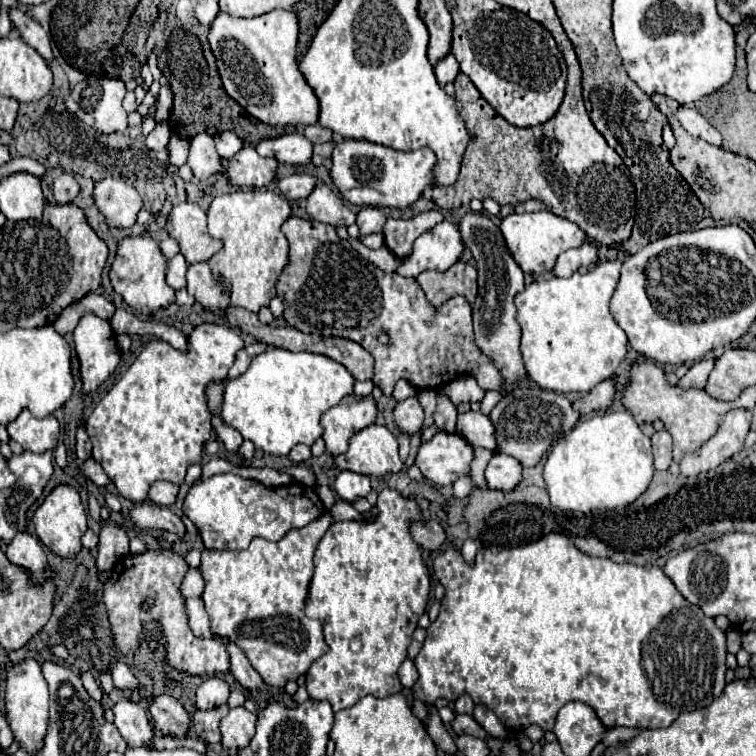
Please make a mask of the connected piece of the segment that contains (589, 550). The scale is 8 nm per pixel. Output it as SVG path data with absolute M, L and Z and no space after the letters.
M576 537L574 539L574 545L582 553L586 553L590 557L606 557L606 553L608 553L606 545L600 539L596 539L596 537Z

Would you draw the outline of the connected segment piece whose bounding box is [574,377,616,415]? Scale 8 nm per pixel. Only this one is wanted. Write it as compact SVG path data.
M608 377L602 383L598 383L586 397L574 401L574 409L578 409L582 415L588 415L594 409L606 409L612 405L616 393L616 379Z

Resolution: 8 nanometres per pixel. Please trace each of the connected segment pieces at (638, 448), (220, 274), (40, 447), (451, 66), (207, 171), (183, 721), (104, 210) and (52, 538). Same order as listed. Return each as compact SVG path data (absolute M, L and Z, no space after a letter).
M616 411L596 415L592 419L582 419L574 425L564 439L550 451L544 465L544 481L550 495L550 503L562 511L580 511L588 513L592 509L614 509L634 503L650 485L654 475L654 459L650 437L646 437L630 411Z
M238 189L228 195L220 195L208 209L208 229L214 239L220 239L224 247L212 255L206 263L218 279L230 283L230 305L258 311L268 305L276 295L276 279L286 267L288 243L280 225L292 215L286 199L268 189Z
M24 409L8 425L8 433L26 451L44 453L44 451L56 447L58 435L60 435L60 425L54 415L48 415L44 419L36 419L28 409Z
M448 55L446 59L442 59L442 63L438 63L438 65L434 67L434 71L436 71L438 83L444 87L446 83L452 83L452 81L456 79L456 75L458 75L458 71L460 71L460 65L458 65L458 61L454 59L454 55Z
M198 135L192 139L190 147L190 169L194 177L208 179L214 173L222 173L220 155L216 153L214 139L210 135Z
M160 695L156 699L152 699L150 703L150 715L152 715L152 723L158 731L162 731L164 735L172 735L172 737L180 737L184 739L190 727L190 717L186 713L186 709L168 695Z
M106 177L94 187L94 203L110 227L132 227L142 207L142 197L134 187L120 179Z
M56 485L50 491L50 495L44 499L44 503L34 511L34 517L32 517L36 535L42 539L42 543L48 545L56 555L62 555L62 557L72 557L82 549L80 537L86 531L86 521L88 517L82 507L80 495L70 485Z

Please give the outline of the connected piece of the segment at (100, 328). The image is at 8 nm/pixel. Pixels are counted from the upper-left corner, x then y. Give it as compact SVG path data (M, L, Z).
M86 313L74 329L74 343L84 383L82 389L84 393L94 391L102 381L110 377L120 361L114 329L108 319Z

